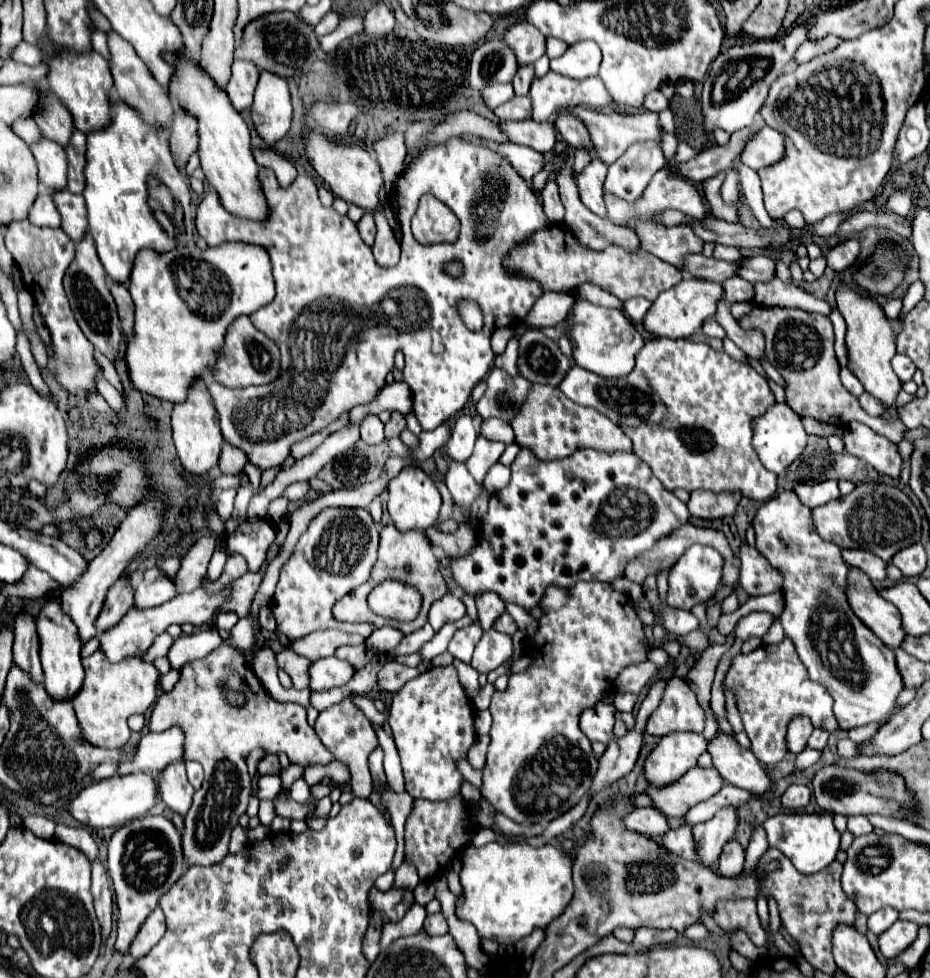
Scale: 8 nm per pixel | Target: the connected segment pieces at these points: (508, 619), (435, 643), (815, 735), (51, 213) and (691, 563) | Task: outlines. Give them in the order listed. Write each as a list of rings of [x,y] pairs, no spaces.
[[[503,613],[503,615],[497,619],[497,623],[495,623],[495,629],[497,629],[499,633],[513,635],[513,633],[517,631],[517,623],[513,621],[513,617],[511,617],[509,613]]]
[[[455,624],[444,625],[429,642],[421,647],[423,657],[429,661],[429,659],[433,659],[435,655],[445,653],[456,630]]]
[[[815,729],[815,731],[811,733],[809,741],[807,741],[807,747],[821,751],[821,749],[827,745],[827,739],[829,739],[829,733],[825,733],[825,731],[821,731],[821,729]]]
[[[41,191],[37,201],[33,203],[29,211],[29,221],[33,225],[45,225],[45,227],[59,227],[61,225],[61,215],[53,203],[53,195],[47,191]]]
[[[691,545],[679,561],[669,569],[669,591],[667,591],[667,605],[683,611],[691,611],[699,603],[711,601],[719,587],[723,577],[723,557],[713,547],[705,545]]]

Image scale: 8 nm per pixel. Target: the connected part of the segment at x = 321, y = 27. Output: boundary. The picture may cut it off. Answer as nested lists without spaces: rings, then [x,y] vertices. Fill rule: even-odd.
[[[329,11],[313,29],[317,35],[327,35],[331,31],[335,31],[335,27],[339,25],[339,15],[335,11]]]

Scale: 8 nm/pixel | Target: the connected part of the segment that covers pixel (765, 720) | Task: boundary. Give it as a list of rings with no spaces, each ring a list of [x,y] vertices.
[[[789,637],[775,645],[761,645],[749,655],[737,655],[725,677],[725,685],[737,697],[745,733],[751,739],[751,751],[765,765],[775,765],[785,757],[785,731],[793,715],[809,715],[813,725],[829,733],[835,733],[839,727],[833,715],[833,697],[825,687],[809,679]]]

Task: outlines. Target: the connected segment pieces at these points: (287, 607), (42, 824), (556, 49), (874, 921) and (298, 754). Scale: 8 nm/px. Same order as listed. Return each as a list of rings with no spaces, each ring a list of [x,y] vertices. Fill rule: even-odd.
[[[333,509],[317,515],[317,519],[313,519],[309,529],[297,541],[295,551],[283,565],[277,581],[273,597],[275,607],[271,611],[275,615],[279,633],[285,633],[291,641],[323,629],[339,629],[369,637],[373,633],[371,625],[339,623],[331,609],[343,595],[369,579],[371,567],[377,559],[377,547],[379,533],[367,511]]]
[[[41,815],[25,817],[23,825],[25,825],[25,829],[29,829],[33,835],[37,835],[41,839],[53,839],[55,823],[51,819],[47,819],[47,817],[41,817]]]
[[[549,37],[547,39],[547,57],[549,59],[553,59],[553,57],[559,57],[559,55],[563,55],[565,51],[567,51],[567,43],[565,41],[561,41],[561,39],[555,39],[555,37]]]
[[[885,907],[885,909],[881,909],[881,911],[877,911],[869,917],[869,931],[875,933],[875,935],[881,935],[897,919],[899,919],[899,913],[893,907]]]
[[[225,645],[213,649],[207,657],[189,661],[181,667],[179,681],[171,693],[163,693],[157,699],[147,727],[151,733],[161,733],[167,727],[183,729],[185,761],[197,761],[205,769],[205,781],[201,789],[195,791],[193,805],[185,815],[183,851],[189,865],[213,865],[227,855],[229,833],[237,825],[239,815],[245,813],[247,801],[253,793],[245,763],[251,749],[279,749],[287,753],[291,763],[299,763],[303,767],[315,763],[325,765],[333,759],[307,723],[307,709],[297,703],[275,701],[265,691],[243,653]],[[221,685],[229,685],[233,691],[245,693],[247,705],[229,707],[223,701]]]

